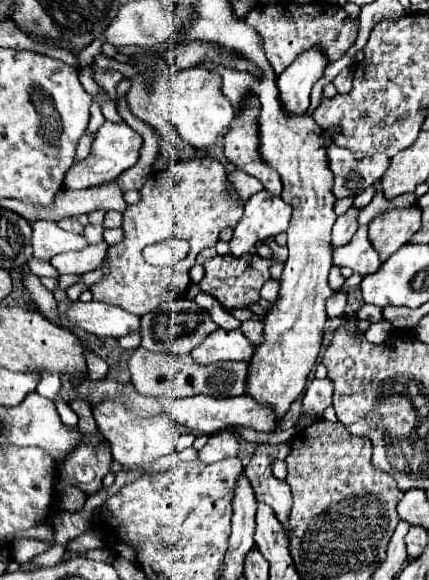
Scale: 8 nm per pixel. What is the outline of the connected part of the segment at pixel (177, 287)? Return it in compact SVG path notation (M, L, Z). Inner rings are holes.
M195 158L183 160L175 166L155 172L143 184L141 200L133 206L127 206L123 212L123 230L125 240L121 244L109 246L107 254L107 274L93 284L93 300L107 302L129 310L137 316L143 316L155 310L161 302L169 302L175 296L183 296L191 284L189 270L195 264L195 256L209 246L219 242L219 232L223 228L235 226L243 214L241 198L237 190L227 180L225 166L215 158ZM167 238L183 238L191 244L191 252L169 268L157 268L145 262L143 248Z

